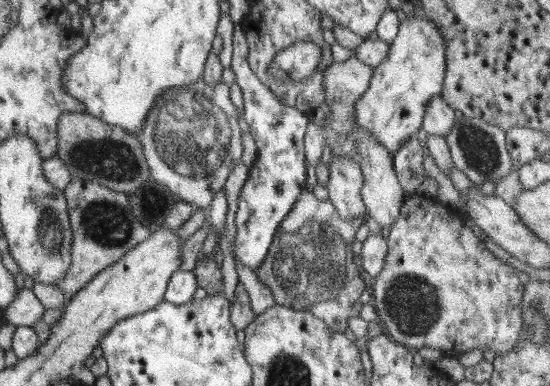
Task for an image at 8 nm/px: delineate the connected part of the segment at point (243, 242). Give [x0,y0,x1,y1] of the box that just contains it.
[231,26,312,270]

